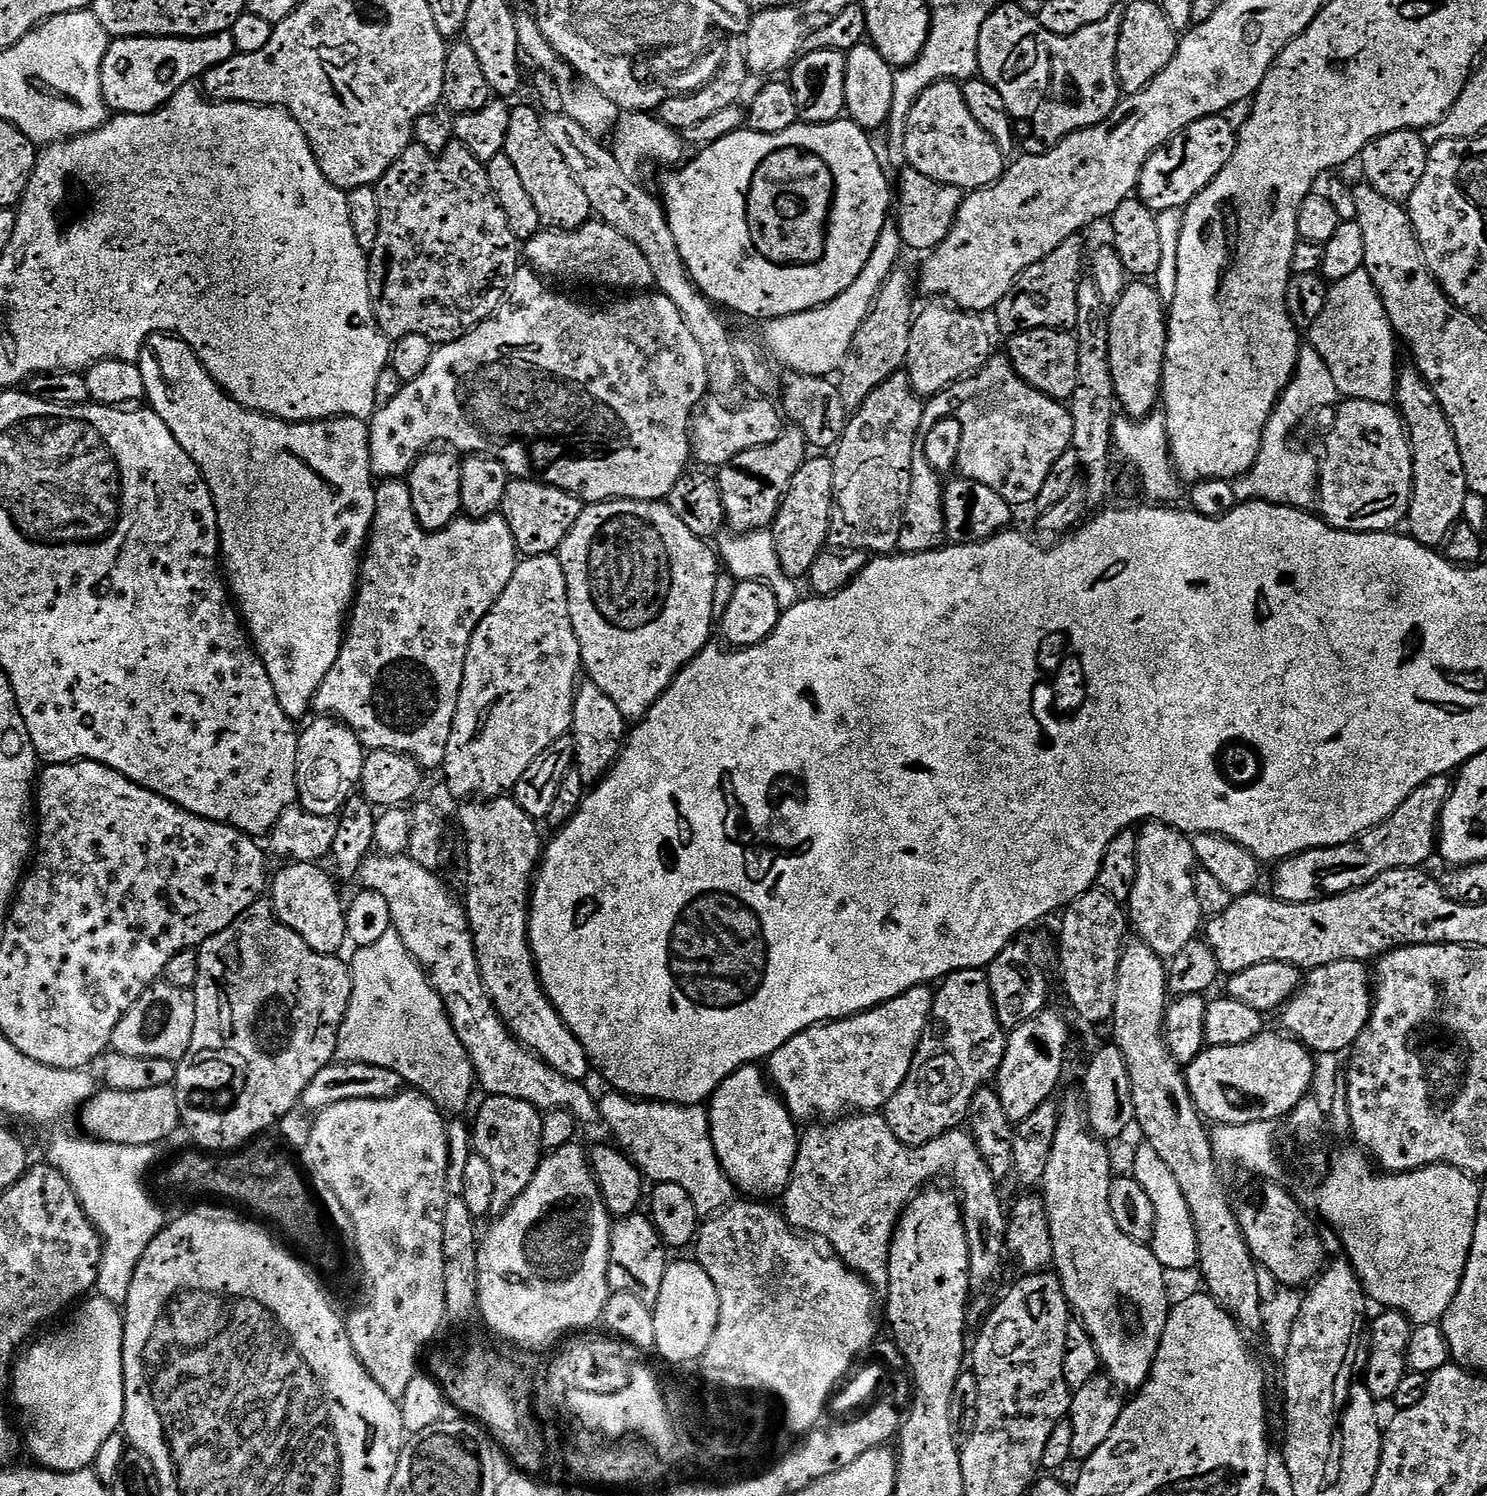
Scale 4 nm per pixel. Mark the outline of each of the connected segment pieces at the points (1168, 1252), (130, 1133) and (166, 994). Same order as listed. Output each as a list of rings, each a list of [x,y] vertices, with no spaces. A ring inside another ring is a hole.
[[[1147,1142],[1141,1143],[1136,1157],[1132,1160],[1131,1175],[1150,1194],[1150,1202],[1154,1202],[1154,1234],[1150,1241],[1150,1247],[1158,1262],[1169,1273],[1184,1272],[1187,1268],[1195,1269],[1198,1264],[1198,1253],[1196,1251],[1196,1227],[1192,1221],[1192,1215],[1186,1204],[1186,1198],[1182,1194],[1182,1186],[1174,1178],[1170,1166],[1158,1156],[1151,1145]]]
[[[171,1085],[149,1090],[115,1091],[104,1088],[97,1091],[81,1108],[82,1129],[89,1137],[112,1145],[159,1145],[181,1125],[178,1102]]]
[[[164,983],[151,984],[146,994],[130,1006],[122,1022],[114,1026],[111,1051],[130,1054],[134,1058],[166,1058],[173,1062],[183,1059],[194,1038],[196,993],[191,987],[179,988],[176,984]]]

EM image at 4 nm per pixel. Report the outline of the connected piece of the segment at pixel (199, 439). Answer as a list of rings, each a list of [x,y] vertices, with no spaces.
[[[167,334],[152,336],[142,346],[138,363],[142,370],[147,407],[156,412],[158,418],[162,418],[162,422],[166,422],[166,426],[170,430],[170,434],[174,434],[178,446],[182,446],[182,450],[186,450],[186,454],[190,454],[190,458],[200,467],[204,481],[208,484],[218,514],[222,568],[226,573],[226,583],[230,589],[231,599],[246,625],[246,631],[255,647],[257,656],[264,663],[266,674],[270,674],[270,682],[274,686],[278,706],[282,706],[282,710],[291,720],[300,722],[300,719],[308,711],[310,713],[313,711],[316,691],[322,686],[326,674],[330,674],[334,662],[338,662],[340,645],[344,643],[346,621],[349,619],[350,609],[358,587],[362,553],[368,542],[368,534],[372,531],[377,485],[374,483],[372,474],[368,424],[363,420],[347,418],[314,420],[310,424],[290,424],[286,420],[275,420],[273,416],[264,416],[260,412],[252,412],[248,408],[243,408],[237,400],[233,400],[228,393],[218,387],[216,379],[204,369],[191,346],[178,336]]]

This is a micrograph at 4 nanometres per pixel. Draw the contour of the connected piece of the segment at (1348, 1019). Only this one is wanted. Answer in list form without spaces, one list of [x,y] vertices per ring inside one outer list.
[[[1339,960],[1311,969],[1303,977],[1300,990],[1289,998],[1279,1016],[1284,1023],[1283,1031],[1300,1041],[1309,1052],[1347,1053],[1368,1025],[1373,999],[1369,965],[1362,960]]]

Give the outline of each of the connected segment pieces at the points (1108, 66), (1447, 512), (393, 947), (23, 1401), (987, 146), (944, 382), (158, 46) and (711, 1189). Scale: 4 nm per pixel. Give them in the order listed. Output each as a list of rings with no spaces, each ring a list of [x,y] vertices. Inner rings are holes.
[[[1001,3],[999,8],[992,9],[992,13],[989,14],[986,18],[986,22],[982,26],[982,32],[978,34],[979,75],[986,82],[990,82],[990,86],[994,86],[994,90],[998,90],[998,94],[1002,94],[1002,102],[1006,102],[1006,110],[1012,116],[1013,121],[1020,123],[1021,120],[1021,122],[1040,140],[1048,140],[1047,142],[1059,142],[1064,140],[1067,136],[1074,134],[1078,130],[1089,128],[1095,124],[1101,124],[1107,116],[1111,116],[1112,113],[1115,112],[1116,105],[1119,104],[1122,99],[1118,74],[1116,73],[1116,51],[1118,50],[1121,15],[1121,9],[1117,7],[1114,10],[1110,10],[1110,14],[1106,18],[1102,18],[1102,22],[1094,22],[1094,26],[1086,26],[1086,30],[1078,30],[1078,34],[1059,36],[1058,34],[1050,34],[1050,30],[1046,30],[1040,24],[1039,19],[1037,19],[1033,13],[1025,10],[1025,8],[1021,8],[1019,3]]]
[[[1408,366],[1405,372],[1403,369],[1397,375],[1394,404],[1404,421],[1404,431],[1408,434],[1408,445],[1412,451],[1412,497],[1406,528],[1412,539],[1436,550],[1464,518],[1470,489],[1466,482],[1466,470],[1462,466],[1462,454],[1438,398],[1428,389],[1428,383],[1415,367]]]
[[[396,931],[382,934],[378,942],[353,951],[352,997],[344,1015],[344,1021],[336,1043],[336,1060],[346,1063],[369,1063],[370,1066],[385,1067],[400,1074],[405,1085],[419,1090],[439,1104],[445,1113],[460,1114],[464,1103],[472,1096],[472,1087],[477,1087],[476,1071],[470,1058],[450,1022],[442,998],[428,983],[420,963],[406,950],[402,938]]]
[[[98,1294],[91,1298],[85,1299],[71,1313],[72,1321],[65,1328],[60,1328],[56,1332],[56,1336],[41,1335],[35,1342],[29,1343],[23,1349],[22,1355],[15,1361],[12,1370],[12,1383],[10,1385],[10,1396],[20,1407],[20,1416],[24,1419],[24,1432],[22,1428],[22,1444],[33,1456],[35,1463],[39,1467],[49,1472],[83,1472],[91,1469],[95,1465],[98,1458],[98,1450],[102,1450],[102,1442],[106,1442],[106,1438],[117,1435],[121,1431],[124,1422],[124,1314],[123,1311],[114,1303],[106,1298],[102,1298]]]
[[[955,80],[934,82],[934,86],[914,102],[914,110],[910,110],[910,118],[906,122],[904,159],[907,167],[918,170],[918,174],[926,174],[926,178],[934,182],[961,190],[995,184],[1004,175],[1006,167],[1005,153],[1001,152],[990,134],[974,122],[974,114],[966,110],[963,87]]]
[[[932,302],[929,308],[924,308],[915,313],[910,334],[910,350],[906,361],[908,380],[912,389],[921,398],[931,398],[945,392],[951,384],[957,384],[968,376],[973,376],[981,366],[994,355],[992,336],[983,324],[979,315],[963,311],[944,302]]]
[[[231,31],[220,32],[216,36],[200,36],[196,40],[185,40],[182,36],[121,36],[109,43],[106,58],[102,58],[100,67],[102,98],[113,113],[145,116],[147,112],[156,112],[164,107],[164,103],[175,92],[182,90],[182,86],[199,81],[204,73],[226,62],[236,53]]]
[[[615,1090],[609,1093],[598,1100],[600,1120],[649,1181],[682,1186],[704,1218],[728,1207],[734,1189],[716,1157],[708,1114],[703,1107],[633,1098]]]

